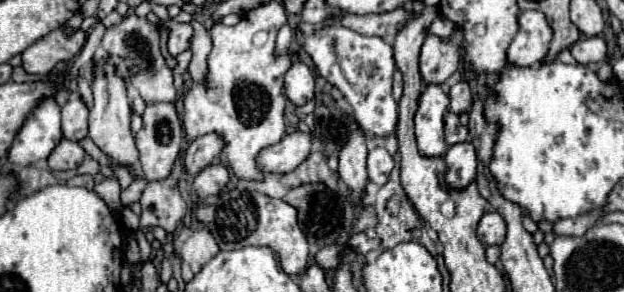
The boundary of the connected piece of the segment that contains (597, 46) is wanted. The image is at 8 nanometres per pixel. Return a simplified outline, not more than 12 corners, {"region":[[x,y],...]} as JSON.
{"region":[[582,37],[570,53],[582,65],[606,59],[602,37]]}

